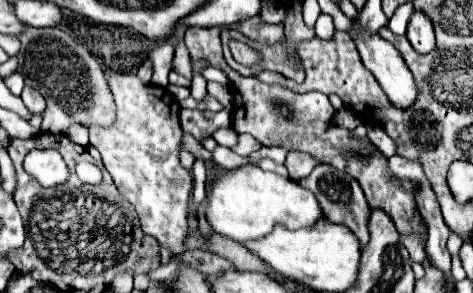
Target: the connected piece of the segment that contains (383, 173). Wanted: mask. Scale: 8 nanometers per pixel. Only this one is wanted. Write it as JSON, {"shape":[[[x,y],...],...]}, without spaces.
{"shape":[[[190,27],[186,29],[184,45],[194,61],[206,61],[226,73],[232,85],[230,89],[234,93],[234,131],[250,133],[256,141],[260,141],[266,147],[278,145],[286,151],[304,151],[320,163],[330,163],[340,171],[348,171],[360,183],[368,205],[384,209],[392,217],[400,235],[418,235],[426,239],[426,227],[414,201],[416,185],[408,179],[394,177],[394,173],[388,167],[388,157],[384,157],[370,143],[368,137],[358,139],[352,131],[332,123],[336,109],[330,105],[328,95],[318,91],[294,93],[276,83],[270,85],[258,81],[256,77],[242,77],[222,57],[220,31],[220,27]]]}

